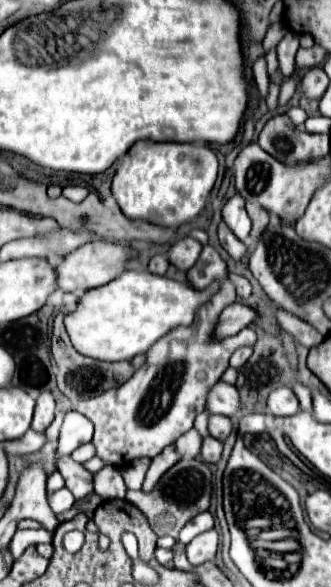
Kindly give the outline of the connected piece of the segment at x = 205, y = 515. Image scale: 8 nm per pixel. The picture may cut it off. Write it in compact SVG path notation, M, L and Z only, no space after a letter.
M202 512L200 516L192 518L192 520L184 526L184 530L180 532L178 540L180 540L180 542L184 542L184 544L188 544L194 536L198 536L198 534L202 534L202 532L210 530L210 528L214 528L214 520L212 520L210 512Z

